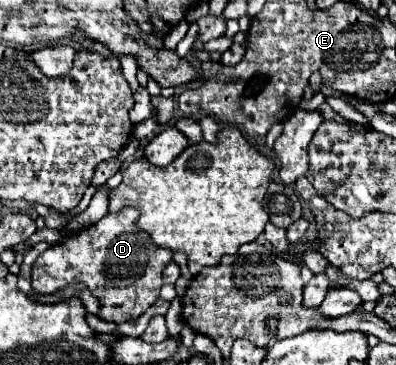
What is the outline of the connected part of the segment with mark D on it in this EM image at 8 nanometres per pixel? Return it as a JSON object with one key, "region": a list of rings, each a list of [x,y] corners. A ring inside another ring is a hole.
{"region":[[[136,209],[108,213],[98,223],[80,231],[68,241],[50,245],[32,267],[32,287],[40,293],[54,293],[74,281],[84,283],[100,301],[100,319],[124,323],[140,317],[156,299],[162,285],[162,271],[172,261],[172,251],[154,245],[142,229],[136,229]]]}

